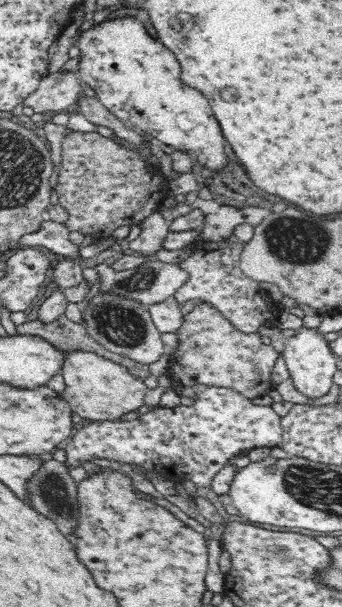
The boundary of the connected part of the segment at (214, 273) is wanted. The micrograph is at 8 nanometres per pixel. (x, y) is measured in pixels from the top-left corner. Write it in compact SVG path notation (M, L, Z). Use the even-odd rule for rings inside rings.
M229 239L220 240L217 242L203 242L188 259L180 263L188 273L189 278L186 283L175 293L175 298L178 303L186 303L188 299L199 299L199 301L211 303L237 330L243 331L245 334L256 333L260 327L269 326L275 327L274 323L278 321L278 313L280 308L264 289L260 287L260 282L251 280L240 267L241 252L243 251L244 243L234 243Z

